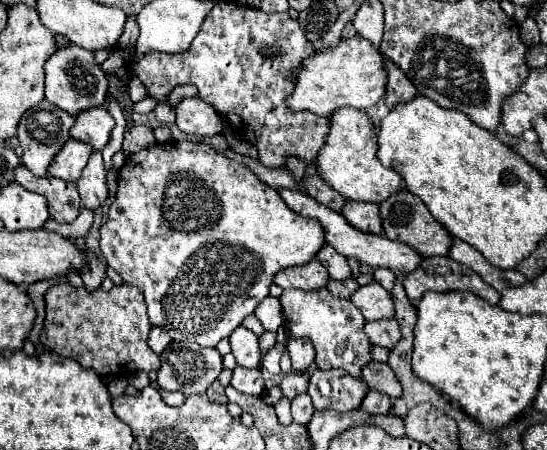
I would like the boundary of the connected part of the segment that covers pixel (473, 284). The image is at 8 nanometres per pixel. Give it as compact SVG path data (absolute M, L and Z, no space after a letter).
M448 256L426 258L416 272L410 272L404 278L404 288L412 304L418 304L428 290L464 290L488 300L490 304L500 302L500 294L490 284L486 284L480 276L476 276L476 272L472 272L464 264L454 262Z

